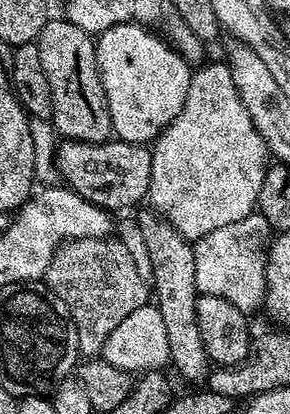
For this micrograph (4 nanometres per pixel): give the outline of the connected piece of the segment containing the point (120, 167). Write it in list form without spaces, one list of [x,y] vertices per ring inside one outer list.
[[[64,139],[56,148],[55,162],[63,182],[71,187],[74,193],[78,193],[96,207],[117,213],[116,211],[122,210],[123,207],[135,208],[145,202],[152,164],[152,152],[147,146],[119,141],[83,143]]]

